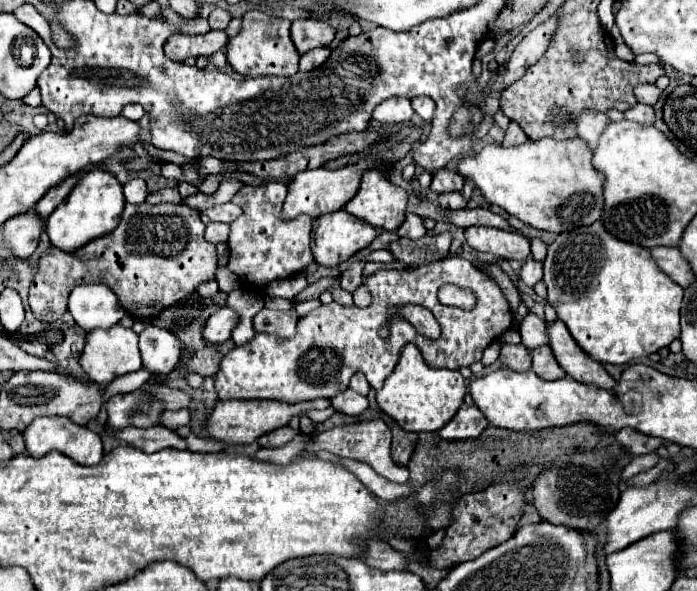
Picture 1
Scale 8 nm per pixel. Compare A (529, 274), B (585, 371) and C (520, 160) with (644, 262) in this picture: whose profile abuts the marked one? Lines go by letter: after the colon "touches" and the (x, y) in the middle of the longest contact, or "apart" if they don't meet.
A: touches (543, 270)
B: touches (578, 343)
C: touches (578, 226)

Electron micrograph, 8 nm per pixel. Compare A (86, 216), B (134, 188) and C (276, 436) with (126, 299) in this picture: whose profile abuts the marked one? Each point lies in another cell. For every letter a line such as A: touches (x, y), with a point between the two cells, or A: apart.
A: touches (92, 239)
B: touches (135, 203)
C: apart

